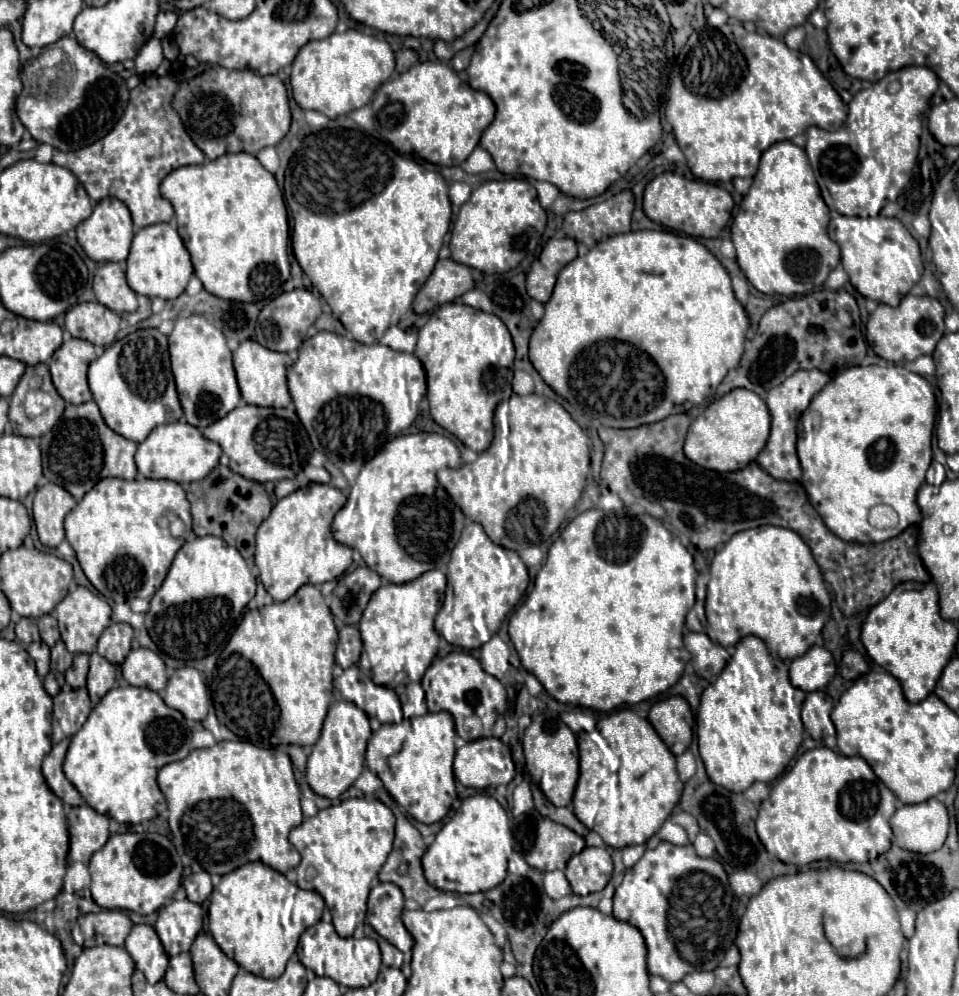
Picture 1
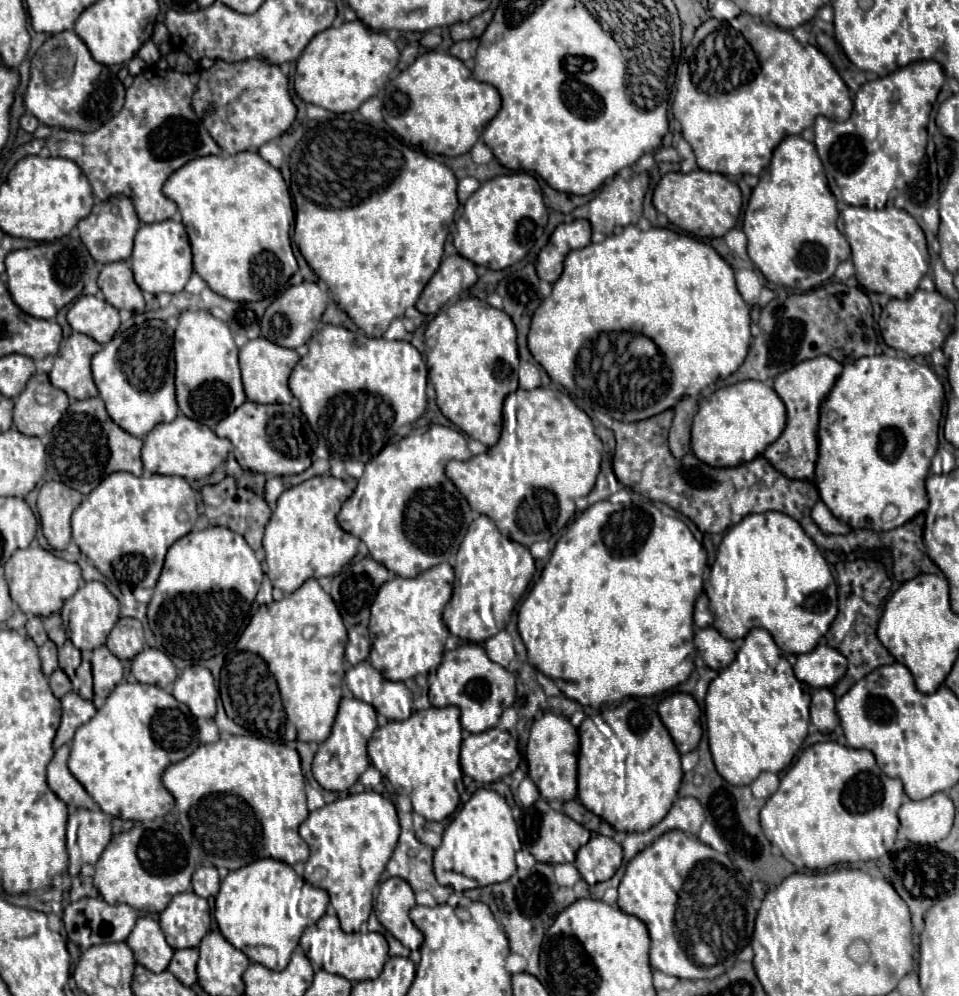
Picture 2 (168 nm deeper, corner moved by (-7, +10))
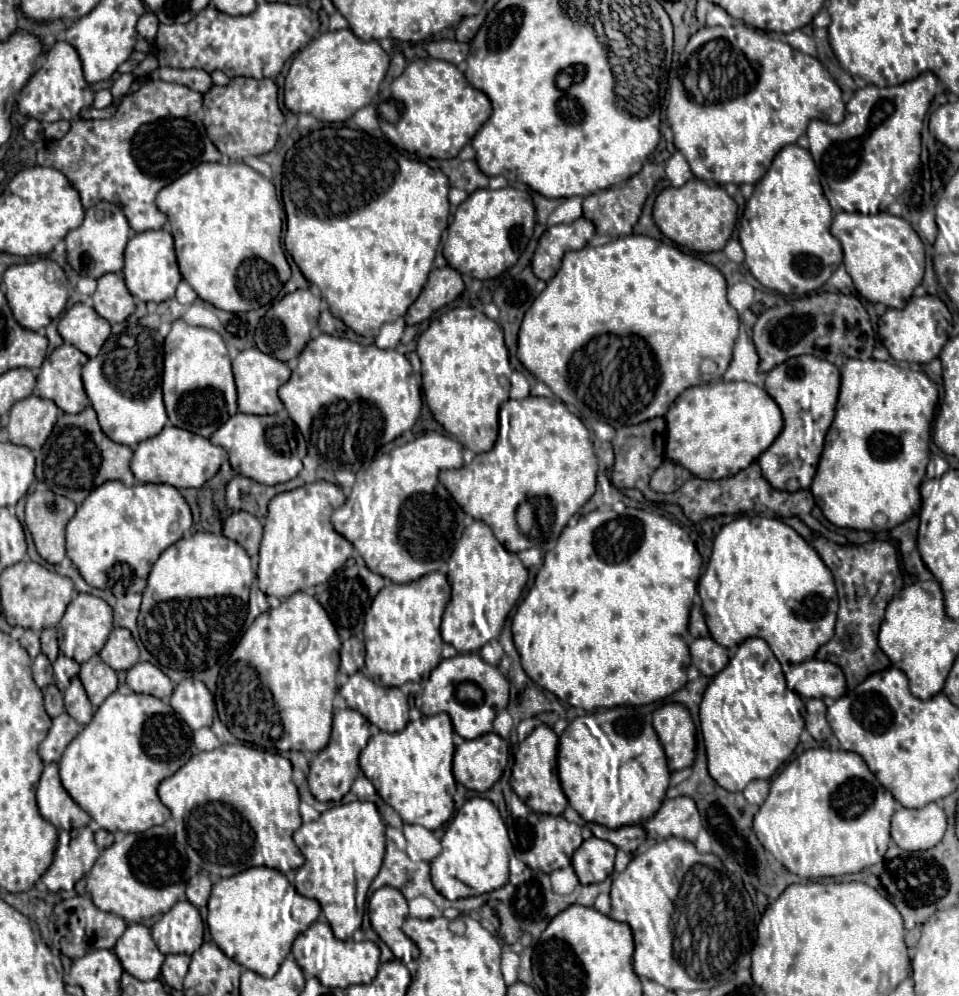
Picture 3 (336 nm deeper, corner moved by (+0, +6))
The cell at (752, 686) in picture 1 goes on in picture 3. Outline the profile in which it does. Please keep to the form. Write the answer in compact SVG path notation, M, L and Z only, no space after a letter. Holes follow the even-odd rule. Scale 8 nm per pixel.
M748 638L730 664L708 684L699 706L708 772L728 792L742 792L748 782L776 774L794 754L805 728L804 703L788 689L780 662L762 638Z

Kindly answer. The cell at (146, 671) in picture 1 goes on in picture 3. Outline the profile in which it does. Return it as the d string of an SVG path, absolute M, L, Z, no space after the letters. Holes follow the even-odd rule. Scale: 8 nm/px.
M138 662L138 664L134 664L128 670L126 684L130 686L132 692L150 694L150 696L156 696L160 700L170 698L170 694L174 690L172 680L160 668L156 668L150 662Z

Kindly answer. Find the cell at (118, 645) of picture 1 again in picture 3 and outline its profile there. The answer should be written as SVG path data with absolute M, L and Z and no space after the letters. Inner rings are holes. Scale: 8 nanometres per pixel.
M114 628L100 652L100 658L112 670L128 670L138 662L138 646L126 628Z

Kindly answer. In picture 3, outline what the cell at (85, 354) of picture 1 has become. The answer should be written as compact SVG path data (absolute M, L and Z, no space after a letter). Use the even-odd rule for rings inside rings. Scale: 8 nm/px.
M62 344L42 364L36 384L38 394L46 400L52 400L68 414L82 412L86 406L90 406L80 378L80 370L86 362L86 354L82 354L72 344Z

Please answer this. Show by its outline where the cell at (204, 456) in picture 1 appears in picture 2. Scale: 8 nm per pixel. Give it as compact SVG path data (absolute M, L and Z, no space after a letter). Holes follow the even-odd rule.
M177 416L173 422L157 424L147 436L141 450L141 460L145 470L155 474L173 474L185 480L203 480L207 478L217 466L227 460L229 454L229 440L215 436L215 432L187 416Z

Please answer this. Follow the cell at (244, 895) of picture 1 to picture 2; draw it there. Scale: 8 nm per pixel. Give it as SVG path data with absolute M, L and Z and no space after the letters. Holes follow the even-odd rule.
M263 858L227 874L227 878L221 882L221 890L215 900L215 920L219 924L221 934L251 962L263 964L269 970L283 970L289 964L291 952L297 948L303 930L315 924L325 914L327 904L327 892L299 878L289 864L283 864L281 860L273 858Z

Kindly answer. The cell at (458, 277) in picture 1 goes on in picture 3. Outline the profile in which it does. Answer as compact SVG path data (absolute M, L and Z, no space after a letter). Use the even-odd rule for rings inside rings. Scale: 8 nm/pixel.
M450 266L444 268L434 268L430 272L430 278L424 286L424 290L420 292L420 296L416 298L416 302L408 308L404 320L408 326L420 324L422 320L430 318L436 310L444 308L446 304L450 304L452 300L456 300L464 290L464 282L460 272L456 272Z

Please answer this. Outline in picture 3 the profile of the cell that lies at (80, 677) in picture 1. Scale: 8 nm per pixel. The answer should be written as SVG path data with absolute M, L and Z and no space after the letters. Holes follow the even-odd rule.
M78 678L72 680L70 688L64 692L64 704L66 704L66 712L80 724L86 726L92 720L92 704L82 688L82 682Z

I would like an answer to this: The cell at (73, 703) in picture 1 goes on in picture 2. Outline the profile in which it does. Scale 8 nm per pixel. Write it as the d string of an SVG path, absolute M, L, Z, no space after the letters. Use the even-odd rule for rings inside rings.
M69 692L67 696L63 696L61 704L63 704L63 716L61 716L61 726L57 730L57 736L53 740L53 748L69 744L75 736L75 730L87 720L91 720L91 716L97 710L93 700L83 700L75 692Z

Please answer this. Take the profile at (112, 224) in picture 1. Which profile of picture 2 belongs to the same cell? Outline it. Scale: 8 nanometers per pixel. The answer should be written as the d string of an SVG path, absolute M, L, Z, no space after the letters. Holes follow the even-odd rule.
M113 196L109 200L99 200L95 202L91 214L87 218L83 218L79 224L79 234L81 234L81 240L83 244L87 246L89 254L101 262L101 264L107 264L107 262L117 262L117 260L127 260L131 256L131 250L133 250L133 236L139 228L139 218L137 218L137 212L131 204L131 200L127 196Z

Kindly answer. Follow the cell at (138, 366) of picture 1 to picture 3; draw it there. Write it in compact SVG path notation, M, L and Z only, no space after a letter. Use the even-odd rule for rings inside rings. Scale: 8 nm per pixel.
M138 324L120 334L112 334L100 354L90 358L82 368L88 400L98 414L104 434L116 444L134 448L156 436L168 420L162 404L162 344L164 338L158 330Z

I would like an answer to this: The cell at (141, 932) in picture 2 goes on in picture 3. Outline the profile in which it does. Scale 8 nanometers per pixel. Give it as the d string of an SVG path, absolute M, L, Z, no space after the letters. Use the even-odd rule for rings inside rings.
M130 924L114 946L122 968L138 980L156 980L164 956L156 948L150 930L142 924Z

